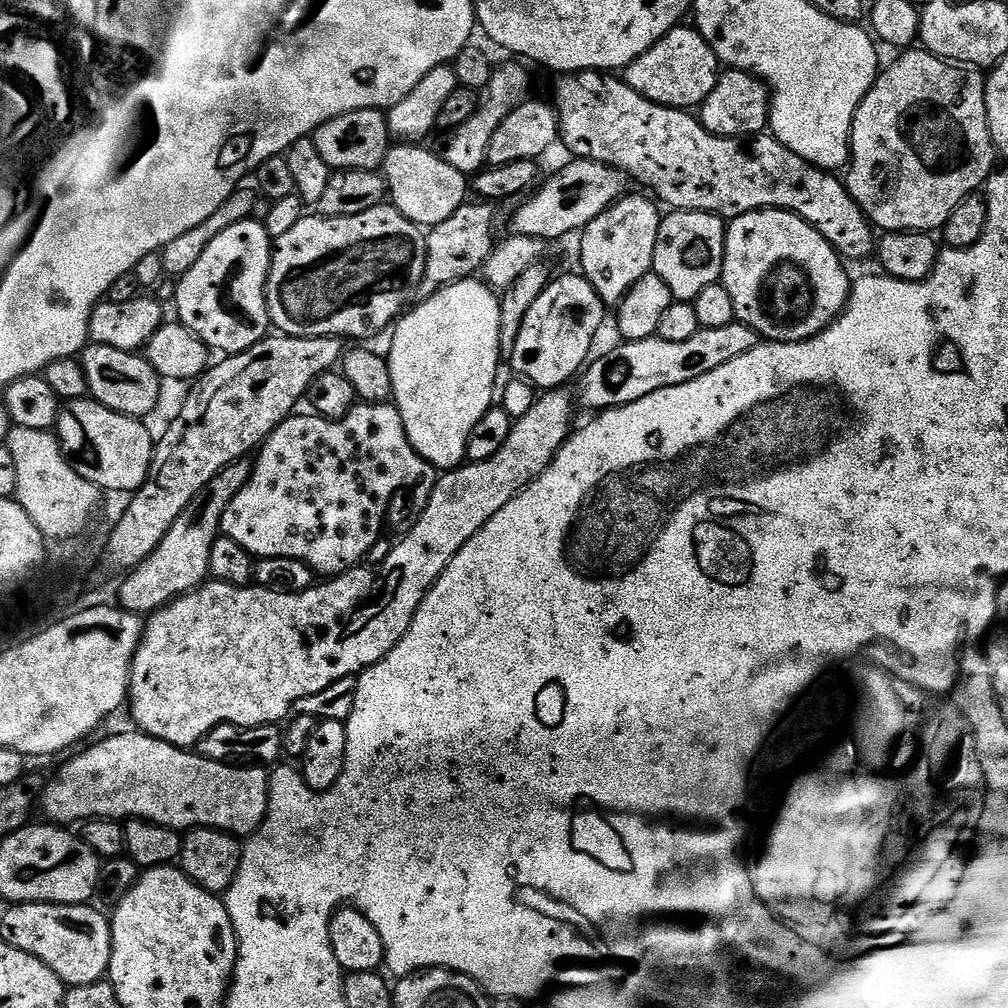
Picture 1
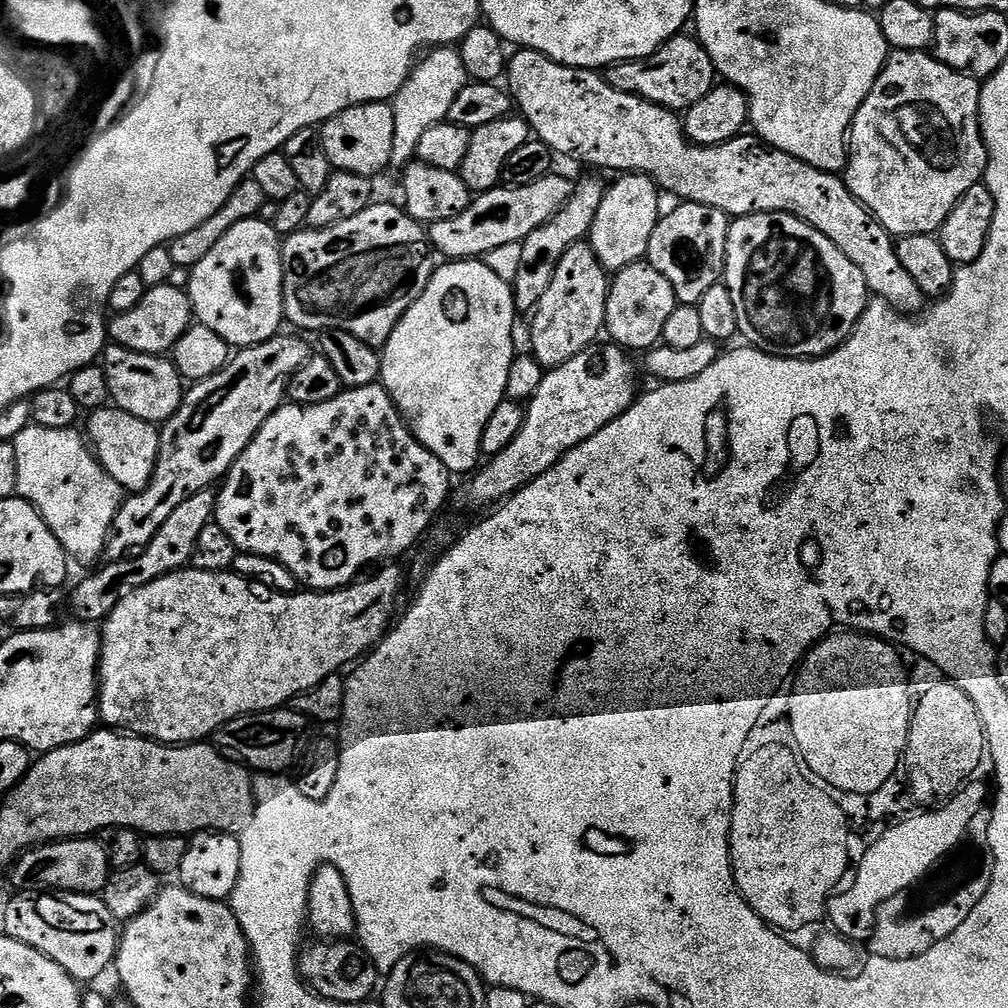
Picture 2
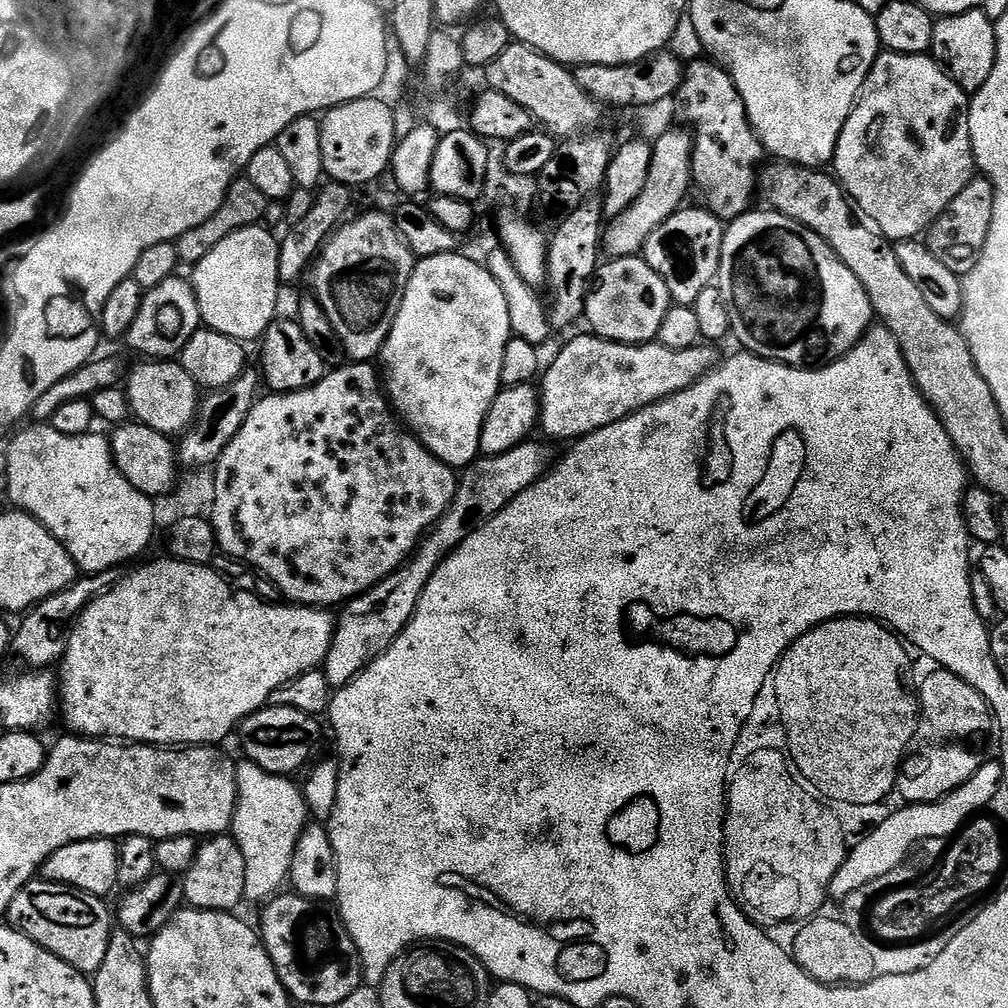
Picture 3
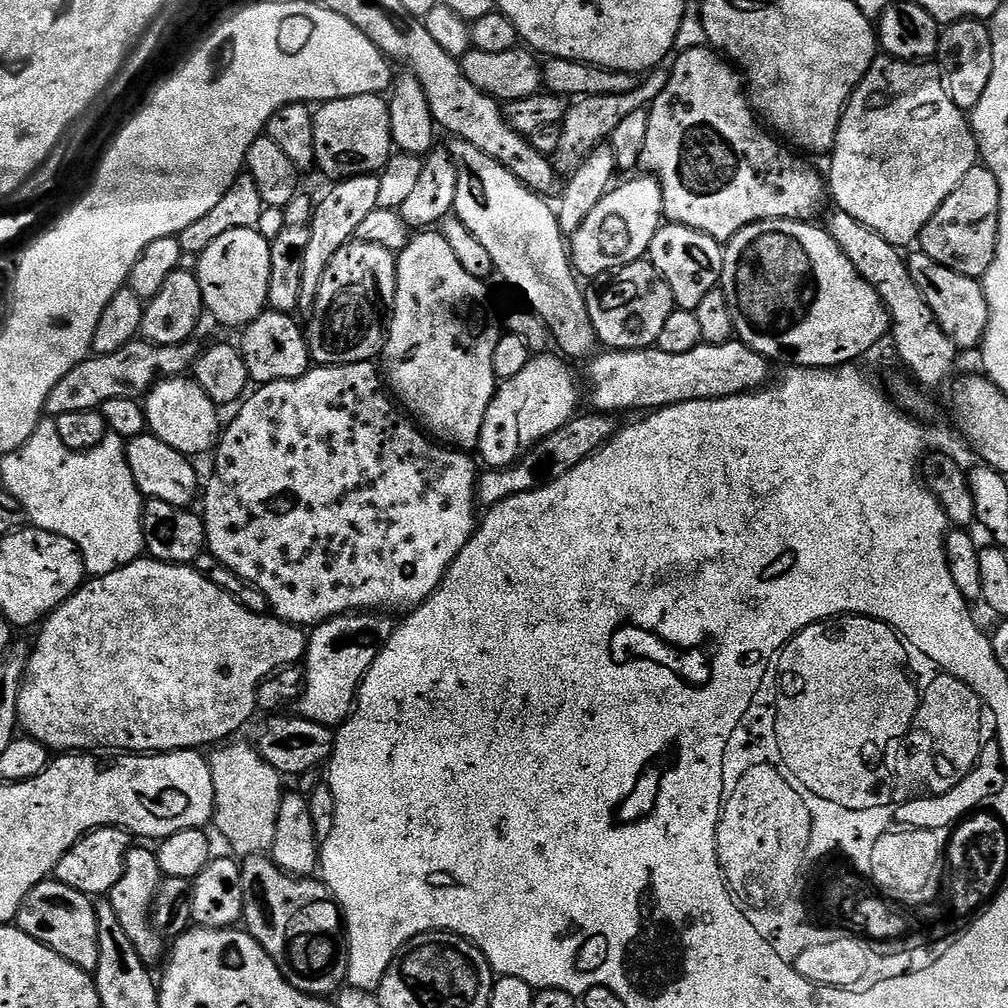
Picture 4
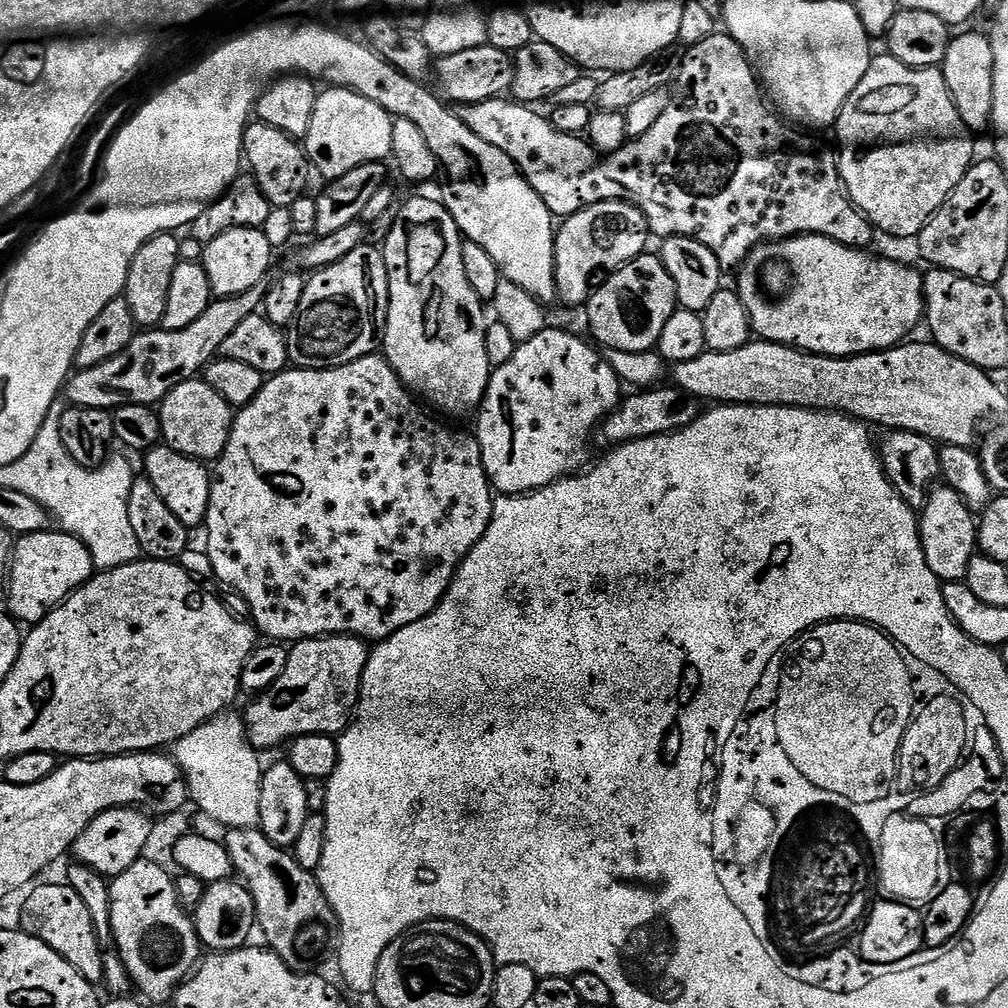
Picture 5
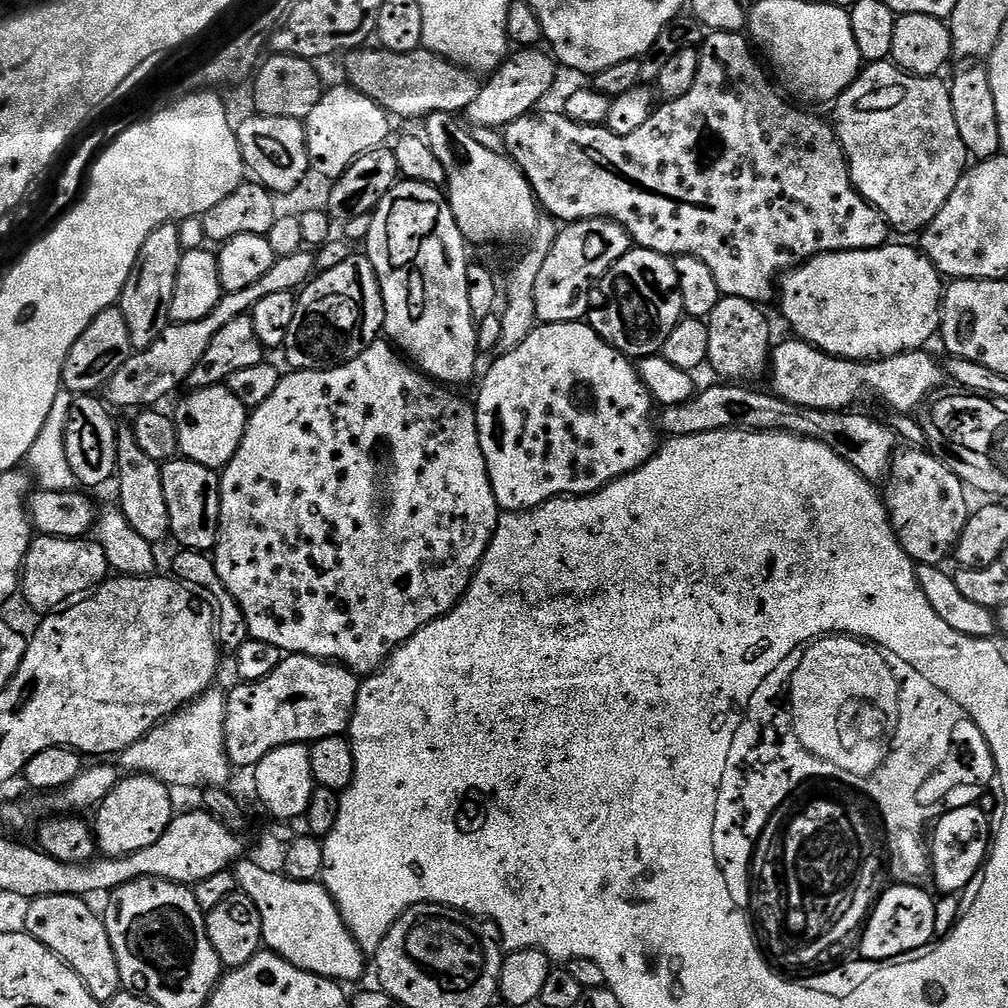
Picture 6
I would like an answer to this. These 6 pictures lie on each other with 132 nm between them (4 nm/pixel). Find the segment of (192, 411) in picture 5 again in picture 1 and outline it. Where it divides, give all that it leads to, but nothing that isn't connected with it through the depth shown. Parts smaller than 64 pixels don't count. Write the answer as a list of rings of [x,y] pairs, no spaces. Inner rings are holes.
[[[93,343],[83,353],[82,363],[86,370],[91,399],[96,400],[102,406],[118,414],[137,418],[148,418],[148,415],[159,406],[162,377],[143,355],[114,350],[105,344]]]

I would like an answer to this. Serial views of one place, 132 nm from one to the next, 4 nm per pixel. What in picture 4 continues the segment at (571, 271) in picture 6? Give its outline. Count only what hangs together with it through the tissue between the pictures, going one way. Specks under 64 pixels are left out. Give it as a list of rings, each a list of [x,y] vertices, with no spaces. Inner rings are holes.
[[[640,174],[637,180],[628,180],[625,184],[617,183],[609,189],[601,202],[591,210],[580,223],[578,230],[568,242],[570,262],[579,277],[596,278],[608,271],[616,272],[628,264],[637,264],[648,254],[650,242],[654,242],[654,234],[662,226],[664,220],[664,203],[660,183],[651,174]]]

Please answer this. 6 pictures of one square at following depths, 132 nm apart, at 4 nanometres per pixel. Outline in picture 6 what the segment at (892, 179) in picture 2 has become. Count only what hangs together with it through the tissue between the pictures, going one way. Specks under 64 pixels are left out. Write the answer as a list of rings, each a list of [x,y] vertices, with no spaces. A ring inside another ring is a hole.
[[[881,62],[868,64],[856,81],[834,101],[836,137],[844,147],[852,184],[881,212],[889,229],[919,233],[927,228],[938,210],[942,210],[946,198],[954,194],[954,186],[958,186],[969,167],[970,157],[954,122],[954,106],[948,89],[949,85],[945,81],[943,84],[940,78],[911,76],[891,62]]]

